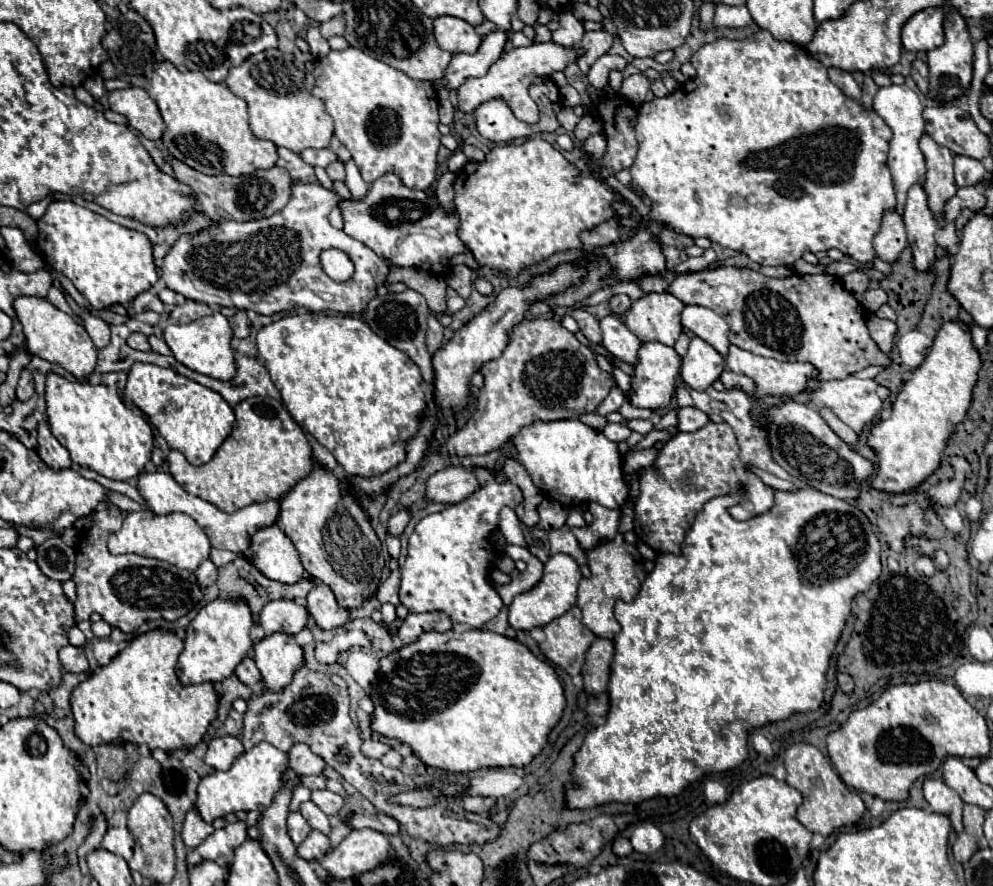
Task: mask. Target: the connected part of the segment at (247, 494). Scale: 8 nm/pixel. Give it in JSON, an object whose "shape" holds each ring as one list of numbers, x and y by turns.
{"shape":[[249,397,235,405,233,411,233,431,207,465,195,467,179,451,171,451,167,457,171,475,187,493,227,513,255,501,279,499,313,471,311,443,305,431,291,419,283,401,273,397]]}

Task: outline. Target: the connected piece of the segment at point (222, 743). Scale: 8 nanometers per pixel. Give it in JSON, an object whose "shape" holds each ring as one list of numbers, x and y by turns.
{"shape":[[223,735,209,741,209,749,205,753,205,763,211,765,217,771,225,771,231,767,231,763,243,753,243,743,239,737]]}

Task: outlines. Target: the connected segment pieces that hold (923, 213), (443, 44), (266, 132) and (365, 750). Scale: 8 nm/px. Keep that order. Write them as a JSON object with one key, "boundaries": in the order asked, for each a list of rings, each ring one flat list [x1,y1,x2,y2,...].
{"boundaries":[[[915,185,909,189,903,221,905,221,907,239,913,251,913,267,917,271,929,271,931,263,935,261,937,245,933,235,939,223,933,219,927,207,927,195,921,185]],[[437,17,433,23,435,41,441,49,449,53,475,53,479,49,481,37,467,21,457,17]],[[271,49,249,57,243,65,231,67,225,79,227,87,249,105,249,127,255,137,269,139,277,147,285,147,293,153,303,149,329,147,333,137,333,117,325,111,321,99,311,95,313,75,295,67,293,57]],[[363,741,363,745,361,745,361,753,363,753,365,757,373,757,373,759,379,759,379,757,385,755,389,749,391,749,391,747,385,745,385,743,381,743,381,741]]]}

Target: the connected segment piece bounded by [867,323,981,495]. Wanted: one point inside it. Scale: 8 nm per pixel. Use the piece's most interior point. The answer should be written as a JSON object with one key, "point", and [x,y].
{"point":[909,445]}

